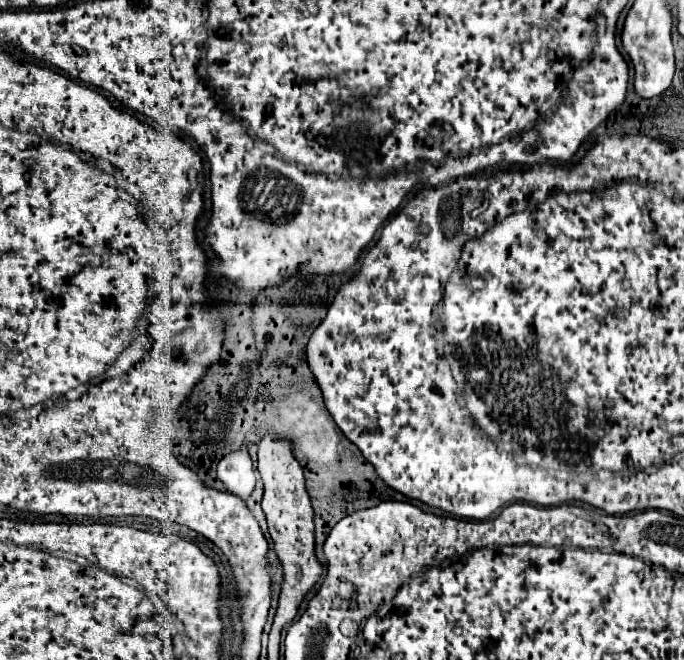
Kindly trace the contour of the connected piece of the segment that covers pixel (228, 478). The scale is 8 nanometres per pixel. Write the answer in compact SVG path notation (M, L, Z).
M243 445L237 451L227 453L217 465L217 477L225 483L229 493L247 499L255 487L255 473L249 449Z

